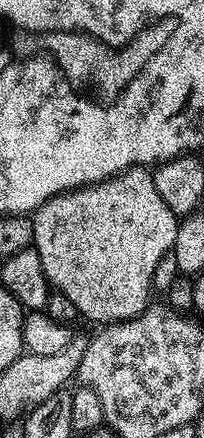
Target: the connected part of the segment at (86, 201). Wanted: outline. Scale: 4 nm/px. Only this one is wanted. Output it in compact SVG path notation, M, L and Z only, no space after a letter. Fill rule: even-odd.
M133 167L96 185L70 189L42 203L32 217L32 243L42 259L42 271L46 271L49 286L66 295L81 318L100 321L96 323L105 326L134 319L148 308L156 268L172 252L177 224L174 211L166 207L162 195L158 195L158 187L154 187L152 173L144 167Z

